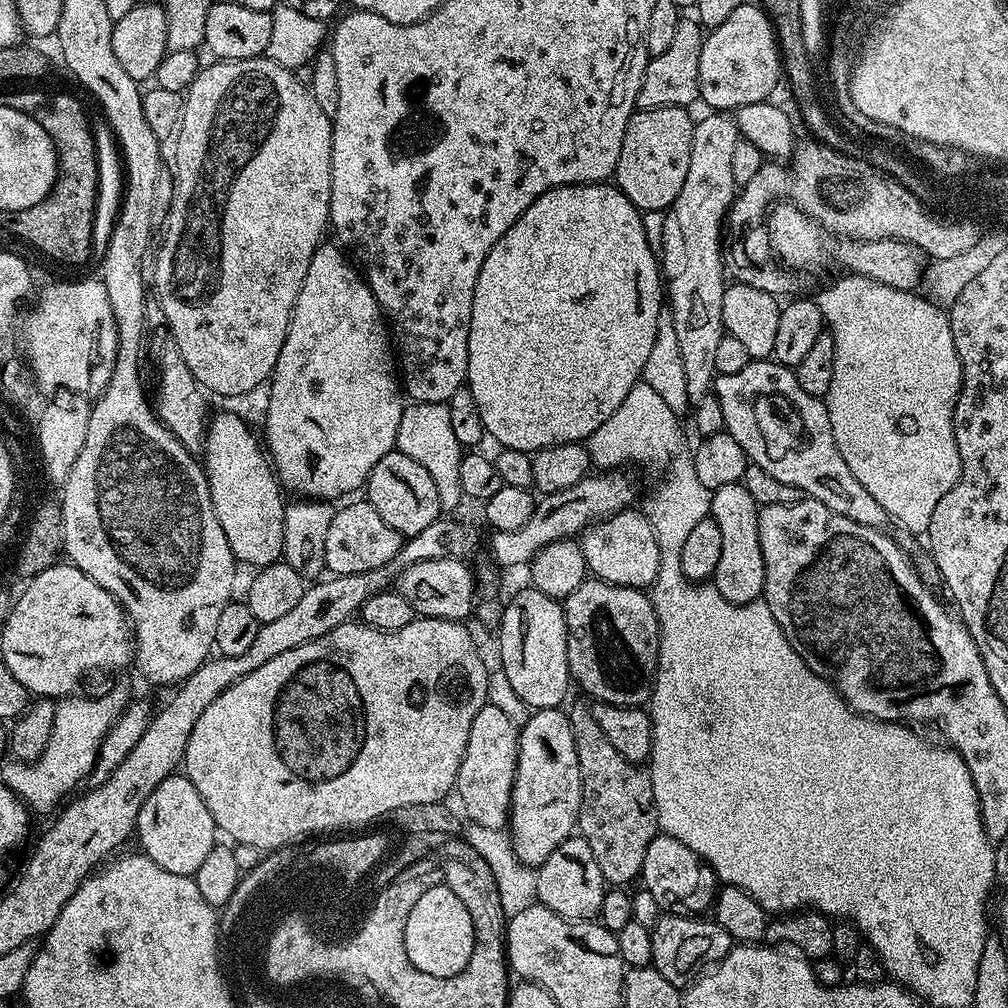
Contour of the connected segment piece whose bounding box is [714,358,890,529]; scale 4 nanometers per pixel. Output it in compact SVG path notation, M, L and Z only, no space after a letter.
M772 358L766 360L749 359L748 364L742 366L742 370L736 371L735 374L717 375L714 395L718 406L722 406L722 418L726 431L734 438L734 442L738 442L738 446L742 446L742 450L747 454L749 461L762 466L762 470L766 470L766 474L774 474L774 478L778 478L778 482L787 482L789 486L798 486L798 490L802 490L807 499L822 502L822 506L830 506L830 510L834 510L834 514L842 514L842 518L850 518L850 522L858 522L862 526L878 529L883 529L884 523L889 523L888 512L882 510L882 506L878 506L878 502L870 495L870 490L866 490L866 486L862 486L862 482L858 482L858 478L854 478L854 474L850 474L850 466L846 466L846 458L842 458L842 454L834 442L834 430L830 426L827 403L821 397L806 394L802 390L802 386L798 386L798 378L793 369L787 368L784 364L777 364L775 359Z

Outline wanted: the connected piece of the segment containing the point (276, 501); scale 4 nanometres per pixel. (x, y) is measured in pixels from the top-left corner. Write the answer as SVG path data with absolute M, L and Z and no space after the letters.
M220 412L209 419L207 432L204 435L202 445L202 463L204 465L204 473L208 479L208 489L210 490L210 498L214 502L214 514L218 514L218 523L222 525L222 534L226 534L226 542L230 542L230 550L233 556L241 565L253 564L253 569L259 570L265 568L268 564L277 563L283 557L282 550L282 534L284 533L284 510L286 507L285 493L282 491L282 485L276 478L276 473L270 463L269 457L266 455L265 449L262 447L262 440L259 435L252 433L252 428L239 416L236 412Z

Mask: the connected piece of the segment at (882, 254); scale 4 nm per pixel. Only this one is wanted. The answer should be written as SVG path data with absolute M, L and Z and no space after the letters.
M780 202L769 211L766 217L768 244L777 261L789 270L799 270L808 274L811 268L824 268L833 260L845 273L865 276L874 282L894 286L903 292L919 289L924 276L926 257L920 249L901 240L846 240L833 238L816 221L811 220L791 202Z

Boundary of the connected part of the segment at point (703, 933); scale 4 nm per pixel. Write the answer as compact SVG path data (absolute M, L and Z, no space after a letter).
M696 914L661 915L660 921L650 931L652 934L651 967L656 968L658 974L666 978L666 982L677 986L687 985L697 970L704 970L718 963L734 947L732 936L726 934L726 930L722 930L722 926L717 924L715 919L701 918Z

